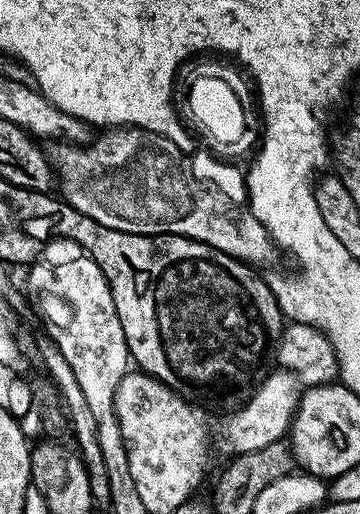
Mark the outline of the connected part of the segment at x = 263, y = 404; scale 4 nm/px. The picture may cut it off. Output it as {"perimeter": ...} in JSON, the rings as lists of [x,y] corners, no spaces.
{"perimeter":[[[284,369],[274,370],[274,375],[269,375],[261,384],[256,384],[257,392],[238,409],[234,415],[229,415],[225,419],[225,424],[221,427],[221,447],[233,455],[251,453],[255,449],[263,449],[263,445],[280,443],[286,438],[287,432],[292,424],[294,415],[297,414],[297,401],[299,398],[299,384],[297,376]]]}

